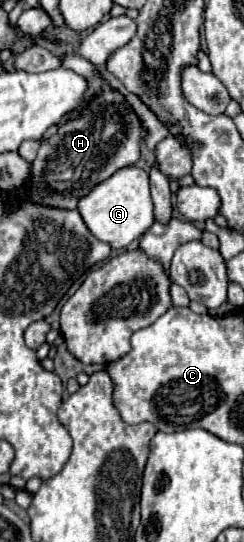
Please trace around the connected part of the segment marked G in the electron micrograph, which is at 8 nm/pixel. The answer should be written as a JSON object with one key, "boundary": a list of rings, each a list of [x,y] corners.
{"boundary":[[[140,167],[118,169],[112,177],[96,185],[84,199],[80,199],[78,211],[96,239],[108,243],[112,249],[126,247],[154,223],[148,173]]]}

